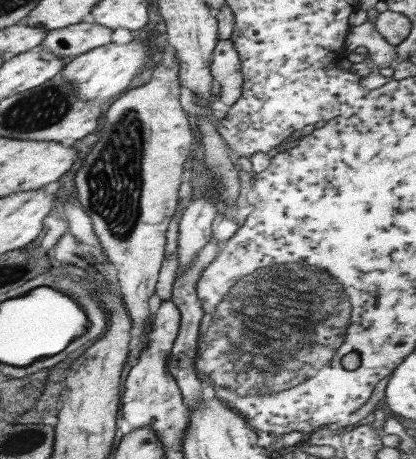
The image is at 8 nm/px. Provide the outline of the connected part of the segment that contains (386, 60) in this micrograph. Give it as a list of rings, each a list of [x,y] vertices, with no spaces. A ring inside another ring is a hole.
[[[367,20],[352,27],[352,33],[348,33],[346,37],[344,54],[358,47],[365,47],[369,57],[378,67],[389,67],[396,59],[396,46],[386,40],[374,23]]]

